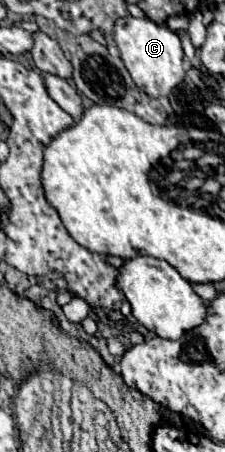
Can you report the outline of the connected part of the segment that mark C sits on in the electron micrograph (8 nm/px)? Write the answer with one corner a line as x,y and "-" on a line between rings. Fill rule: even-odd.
121,17
115,23
113,29
113,39
121,51
121,59
131,73
135,85
145,91
151,97
159,95
169,95
173,87
177,87
183,81
183,47
179,37
169,31
167,27
159,27
147,17
137,19
137,17

